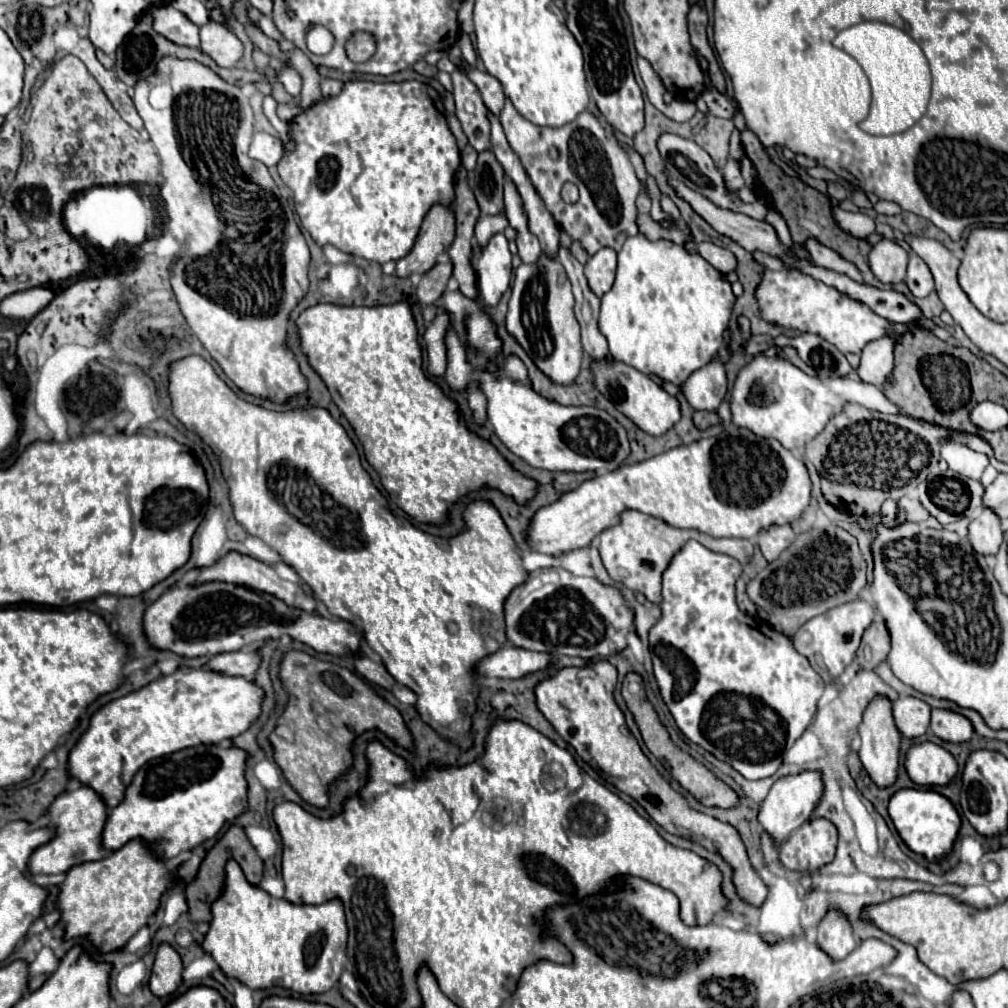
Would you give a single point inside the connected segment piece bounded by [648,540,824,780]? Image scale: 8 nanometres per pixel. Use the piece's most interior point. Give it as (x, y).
(743, 693)

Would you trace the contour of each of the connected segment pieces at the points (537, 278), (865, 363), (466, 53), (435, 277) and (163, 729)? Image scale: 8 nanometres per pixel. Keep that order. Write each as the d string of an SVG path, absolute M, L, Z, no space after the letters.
M542 254L536 264L522 264L514 272L506 328L552 382L572 384L576 380L584 358L580 344L580 326L574 316L570 280L556 258L550 260L546 254Z
M888 336L872 340L862 348L858 376L862 382L882 386L888 382L894 368L894 340Z
M462 32L456 44L460 46L460 50L462 50L462 56L464 56L464 60L466 60L466 62L468 62L470 66L474 66L474 64L476 64L476 52L474 52L474 48L472 48L470 36L468 36L466 32Z
M436 264L430 268L430 272L424 272L420 278L420 284L416 286L416 296L420 304L434 304L448 284L448 278L452 276L452 264Z
M194 668L186 674L176 670L96 710L88 730L70 750L68 774L90 786L108 808L114 808L122 802L134 774L148 760L198 744L218 744L246 732L260 716L262 696L262 688L246 678L216 674L206 668Z

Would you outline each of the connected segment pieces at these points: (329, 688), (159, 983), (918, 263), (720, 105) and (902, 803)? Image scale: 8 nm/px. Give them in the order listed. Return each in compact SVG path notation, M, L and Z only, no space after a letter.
M290 650L280 660L278 678L288 694L288 704L276 720L276 730L268 740L284 778L308 804L318 808L328 804L326 788L348 770L352 762L348 746L358 732L378 728L400 746L412 750L412 736L400 712L348 668L322 662L306 652Z
M160 944L150 976L150 990L156 996L172 994L182 982L182 960L170 944Z
M910 254L908 274L906 274L906 280L904 282L906 282L906 286L910 288L910 292L916 298L924 298L924 296L928 296L934 290L932 272L926 266L926 262L920 256L916 256L916 254Z
M716 89L709 94L702 92L696 99L696 107L698 110L724 119L732 119L736 114L736 109L727 99L726 95L719 93Z
M902 788L890 798L888 812L890 812L890 818L894 820L894 826L900 838L908 844L910 850L924 854L928 860L946 856L952 850L954 840L958 836L958 828L960 828L960 816L946 796L934 790Z

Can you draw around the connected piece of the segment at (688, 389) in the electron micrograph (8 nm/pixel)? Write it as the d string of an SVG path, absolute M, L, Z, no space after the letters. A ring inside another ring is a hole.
M712 360L704 368L696 370L682 388L686 400L694 410L716 412L726 396L726 372L720 360Z

